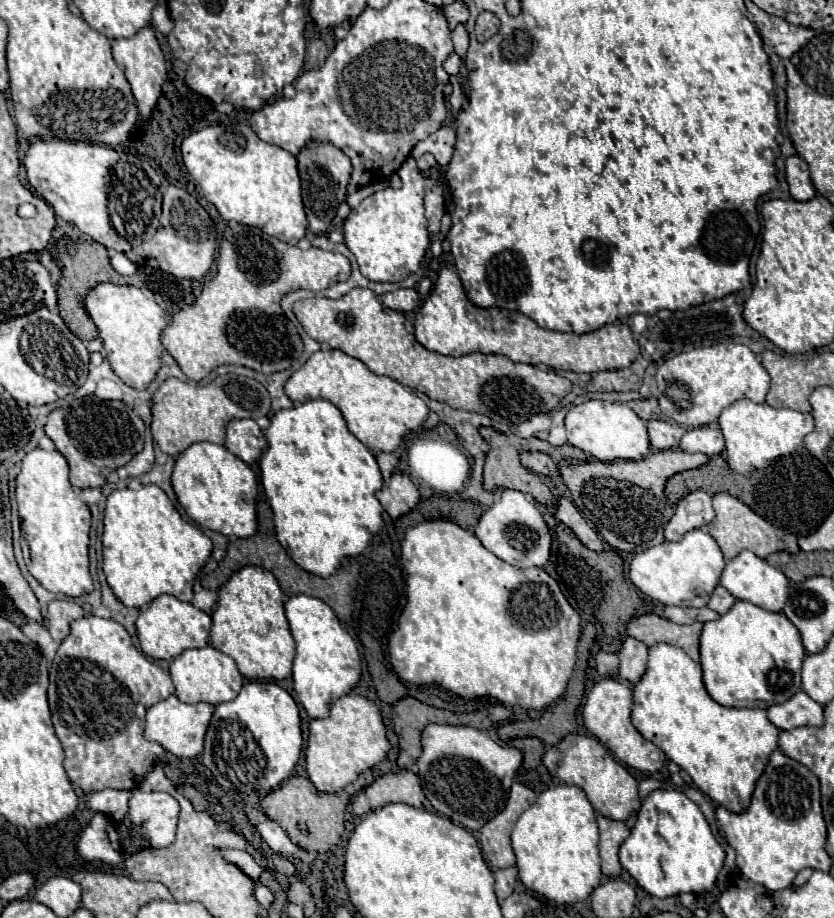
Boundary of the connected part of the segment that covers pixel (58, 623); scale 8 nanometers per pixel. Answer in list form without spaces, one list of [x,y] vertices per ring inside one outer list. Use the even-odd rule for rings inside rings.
[[[53,600],[47,608],[47,630],[55,642],[61,642],[69,634],[69,622],[81,618],[85,612],[73,600]]]

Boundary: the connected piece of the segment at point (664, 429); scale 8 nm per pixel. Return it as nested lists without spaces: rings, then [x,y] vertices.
[[[649,420],[647,422],[647,432],[651,446],[655,450],[665,450],[665,448],[675,448],[681,440],[681,436],[687,432],[683,426],[669,424],[663,420]]]

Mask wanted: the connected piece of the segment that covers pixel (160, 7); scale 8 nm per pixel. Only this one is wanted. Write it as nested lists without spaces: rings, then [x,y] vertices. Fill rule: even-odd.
[[[158,3],[152,10],[152,22],[151,25],[157,32],[170,32],[173,29],[173,20],[170,17],[170,14],[167,8],[167,5],[164,3]]]

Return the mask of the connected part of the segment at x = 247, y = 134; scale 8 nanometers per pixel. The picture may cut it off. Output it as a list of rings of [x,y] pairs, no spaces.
[[[247,124],[235,126],[209,126],[189,134],[181,142],[183,164],[201,186],[203,196],[219,210],[223,220],[235,220],[245,226],[255,226],[269,236],[275,236],[287,244],[297,244],[307,234],[307,216],[301,200],[301,180],[297,172],[297,160],[287,150],[261,142]]]

